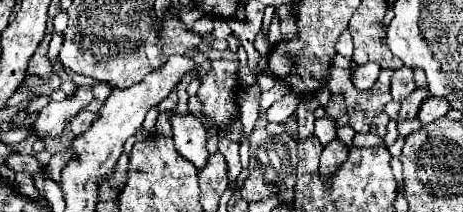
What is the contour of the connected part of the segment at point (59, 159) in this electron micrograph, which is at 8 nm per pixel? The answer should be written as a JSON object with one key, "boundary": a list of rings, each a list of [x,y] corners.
{"boundary":[[[63,149],[63,151],[59,151],[59,153],[55,153],[53,157],[51,157],[51,161],[47,163],[47,167],[45,167],[45,177],[49,177],[49,179],[53,179],[57,185],[61,185],[61,171],[65,169],[65,165],[69,163],[69,159],[73,159],[75,155],[73,155],[73,151],[69,149]]]}

